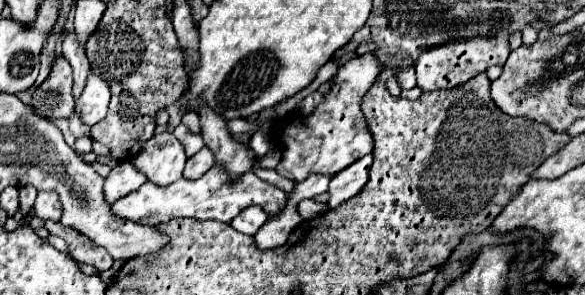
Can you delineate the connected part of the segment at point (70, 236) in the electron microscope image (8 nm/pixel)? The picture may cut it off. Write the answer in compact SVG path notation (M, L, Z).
M46 221L44 227L50 231L50 235L58 235L68 243L68 251L72 257L76 257L76 261L94 265L98 273L112 267L110 253L100 249L100 245L96 245L92 239L84 237L82 233L70 229L70 227L64 227L62 223L56 223L56 221Z

